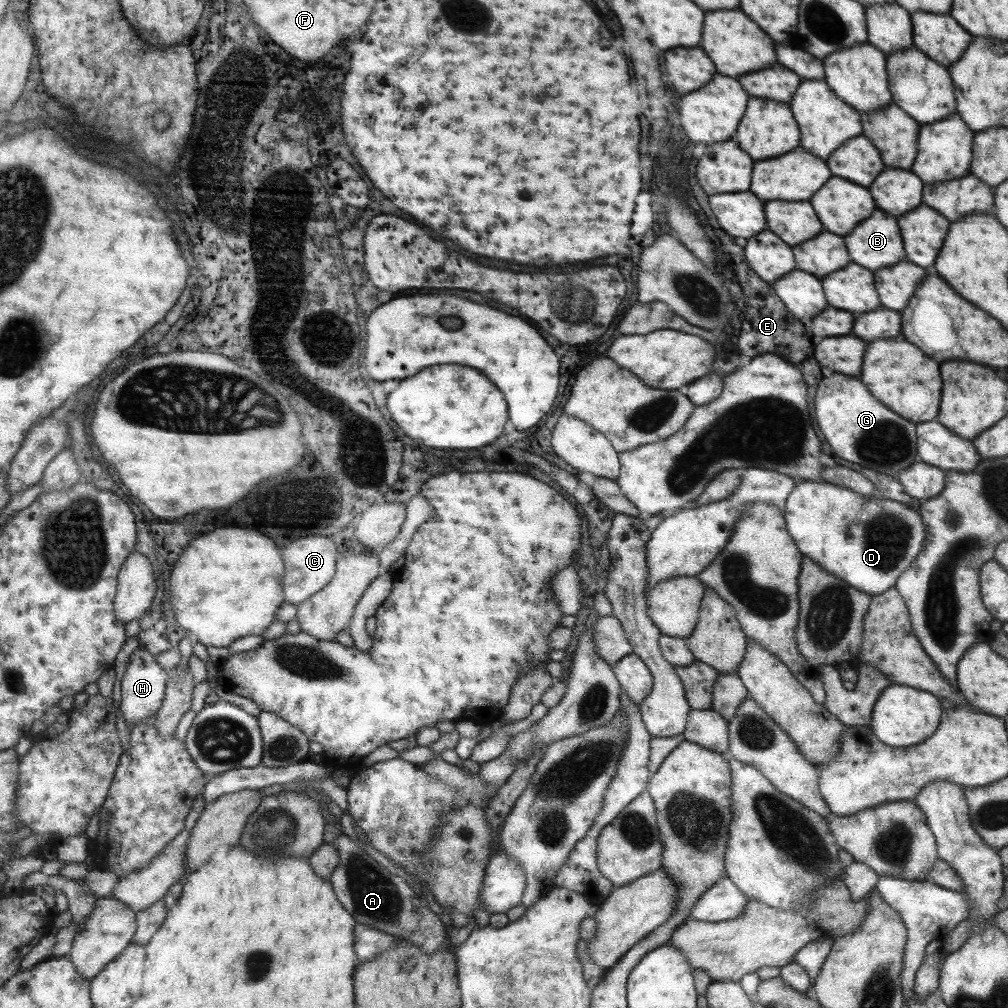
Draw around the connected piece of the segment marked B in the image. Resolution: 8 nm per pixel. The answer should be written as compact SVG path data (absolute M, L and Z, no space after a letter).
M876 210L874 218L868 218L862 226L858 226L858 230L854 230L854 234L846 236L850 258L854 258L854 264L866 266L874 272L894 266L896 262L906 259L900 232L896 216Z

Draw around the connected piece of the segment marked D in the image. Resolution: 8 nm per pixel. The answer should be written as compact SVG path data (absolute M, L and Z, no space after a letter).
M825 480L797 481L784 508L789 534L793 536L802 557L816 562L836 578L866 594L878 595L892 589L901 574L913 565L925 546L925 520L919 511L906 507L904 503L881 499L879 496L862 496L845 486L836 486Z

